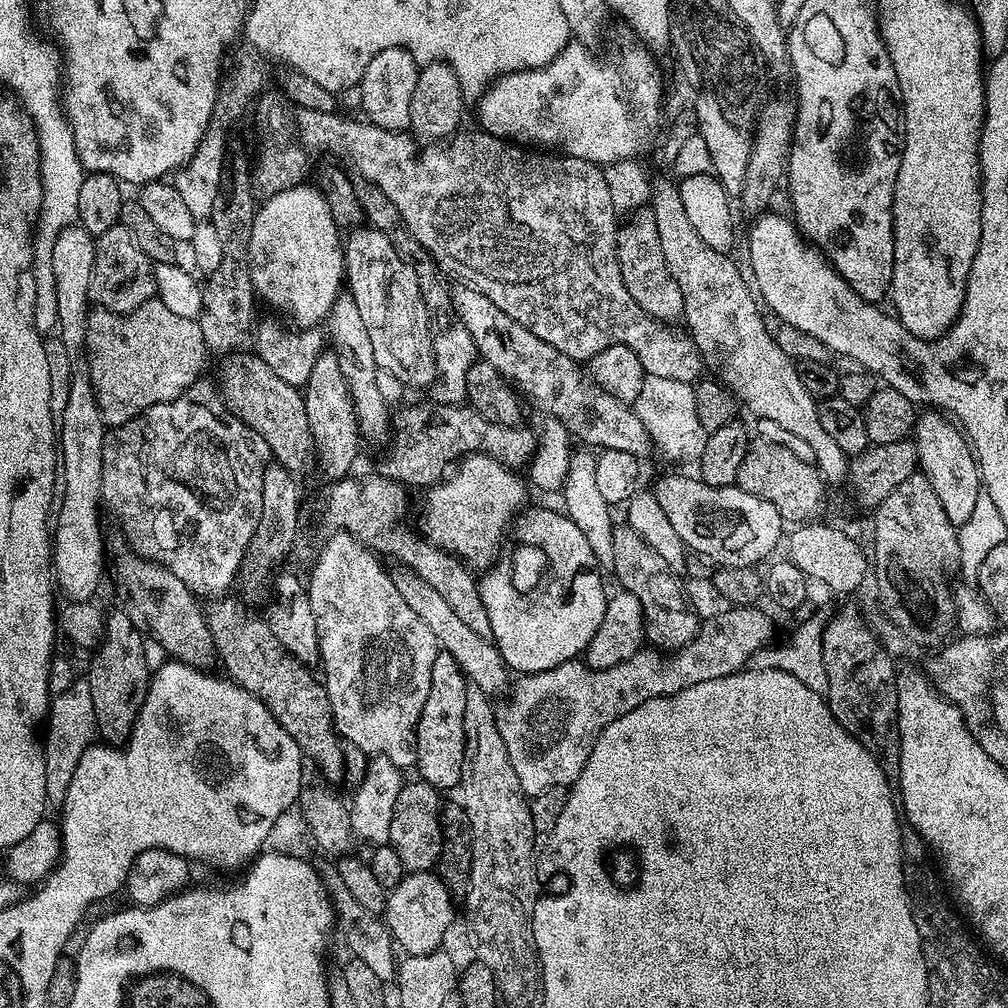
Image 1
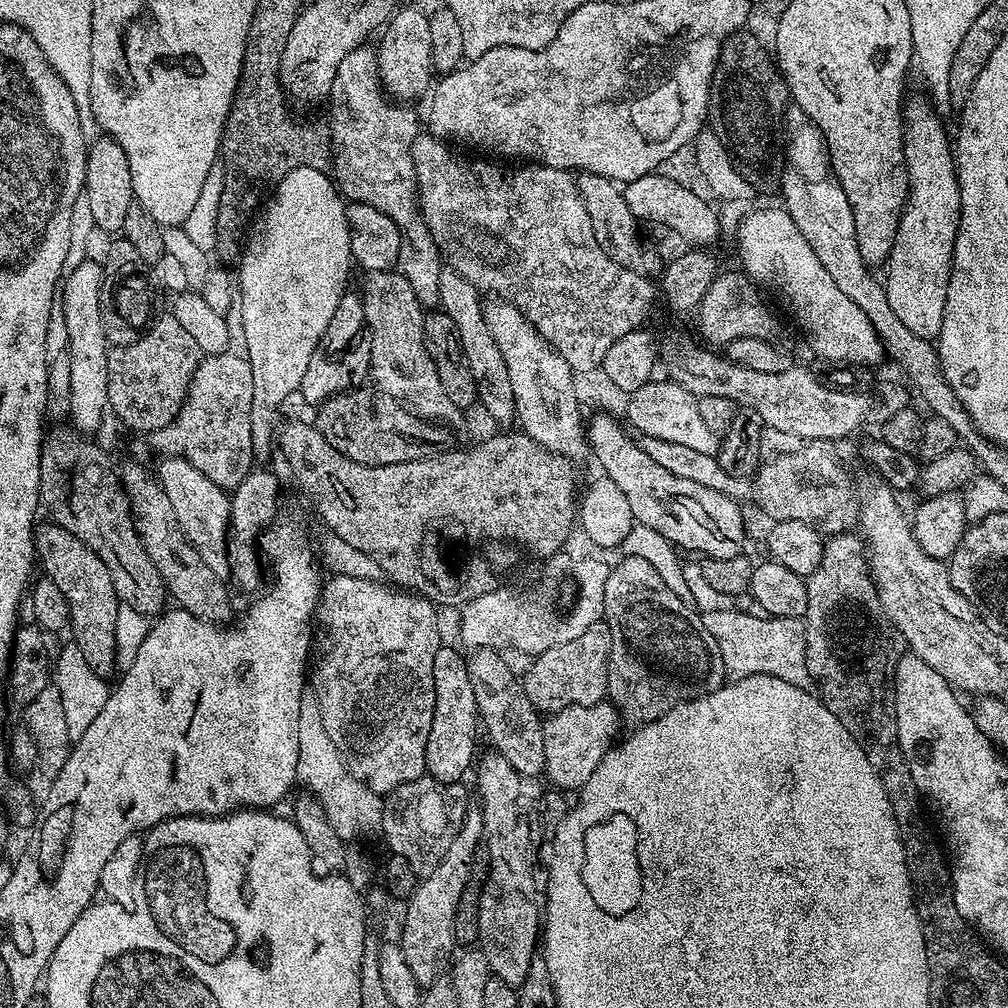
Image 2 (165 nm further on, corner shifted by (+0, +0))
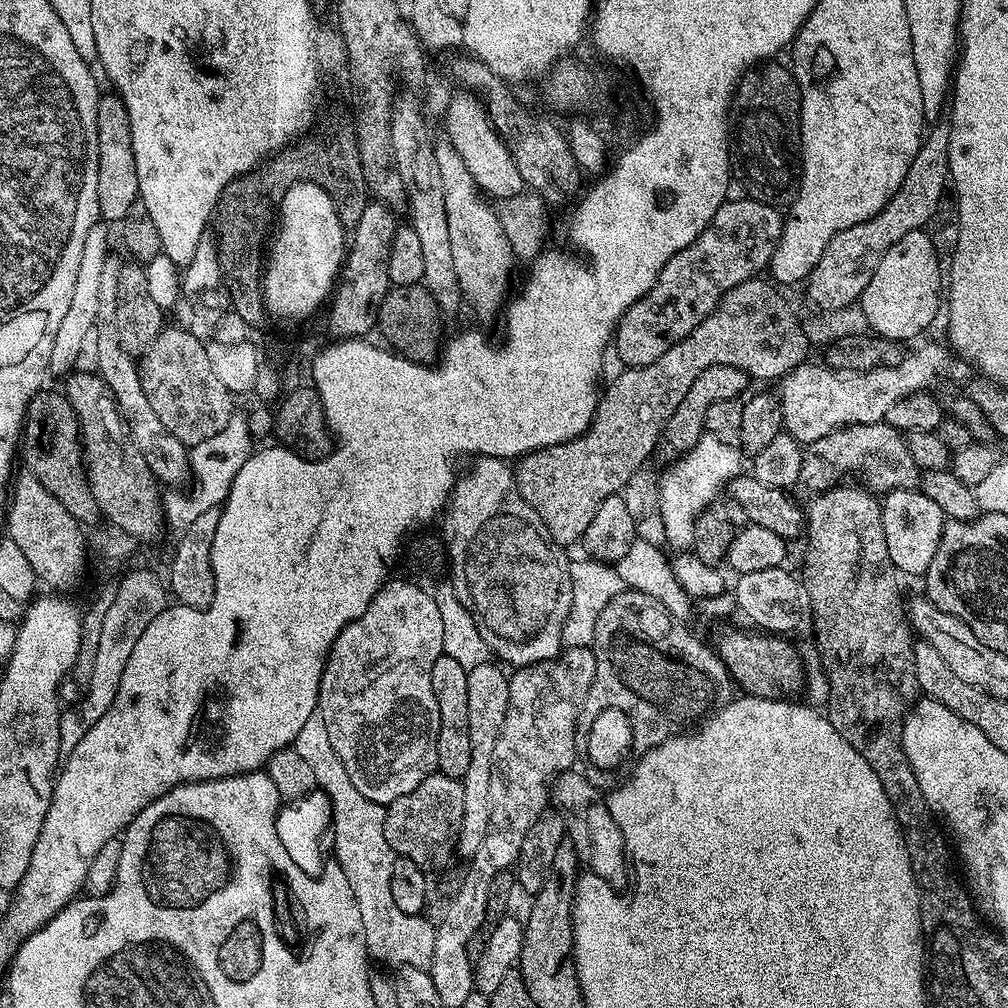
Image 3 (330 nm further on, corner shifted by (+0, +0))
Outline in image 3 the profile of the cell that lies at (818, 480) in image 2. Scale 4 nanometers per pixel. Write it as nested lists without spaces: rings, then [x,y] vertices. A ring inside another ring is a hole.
[[[886,422],[850,424],[807,445],[798,484],[808,494],[819,494],[841,483],[847,472],[860,472],[859,483],[876,494],[887,494],[896,488],[915,489],[922,480],[920,467],[910,458],[905,433]]]

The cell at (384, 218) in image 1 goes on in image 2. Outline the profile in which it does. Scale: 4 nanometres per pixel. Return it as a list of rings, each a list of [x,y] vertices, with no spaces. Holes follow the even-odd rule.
[[[361,46],[350,50],[346,58],[342,58],[338,70],[334,74],[334,86],[330,97],[332,104],[332,162],[334,183],[340,195],[348,202],[366,202],[366,206],[374,206],[386,214],[398,226],[400,231],[400,259],[398,271],[410,282],[414,294],[425,306],[436,306],[440,303],[440,274],[442,257],[440,247],[434,242],[430,230],[420,213],[420,193],[416,190],[416,160],[412,156],[412,148],[422,134],[422,120],[416,117],[415,107],[404,102],[393,102],[386,95],[380,83],[380,67],[376,61],[375,47]]]

